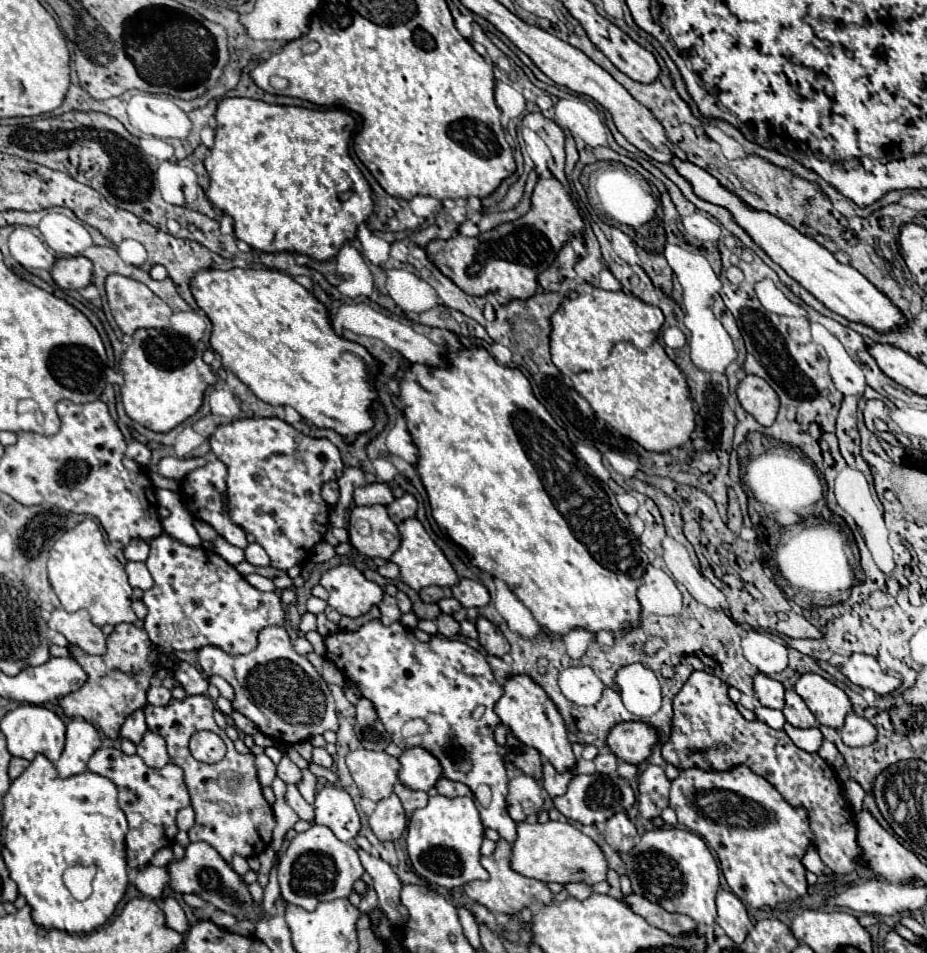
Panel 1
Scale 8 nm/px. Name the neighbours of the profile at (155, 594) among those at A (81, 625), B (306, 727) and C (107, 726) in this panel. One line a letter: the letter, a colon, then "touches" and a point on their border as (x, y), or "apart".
A: apart
B: touches (240, 653)
C: touches (148, 637)

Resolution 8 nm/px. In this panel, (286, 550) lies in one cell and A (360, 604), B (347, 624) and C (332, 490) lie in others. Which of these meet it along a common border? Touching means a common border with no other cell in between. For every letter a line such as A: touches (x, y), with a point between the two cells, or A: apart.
A: apart
B: apart
C: touches (322, 495)

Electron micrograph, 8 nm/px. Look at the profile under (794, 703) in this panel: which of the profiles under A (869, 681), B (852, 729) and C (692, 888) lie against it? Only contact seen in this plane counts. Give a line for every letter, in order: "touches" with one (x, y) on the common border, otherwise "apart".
A: apart
B: apart
C: apart

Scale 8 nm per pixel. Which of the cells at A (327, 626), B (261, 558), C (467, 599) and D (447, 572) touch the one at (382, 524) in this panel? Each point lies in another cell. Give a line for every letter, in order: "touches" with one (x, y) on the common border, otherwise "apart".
A: apart
B: apart
C: apart
D: touches (399, 544)

